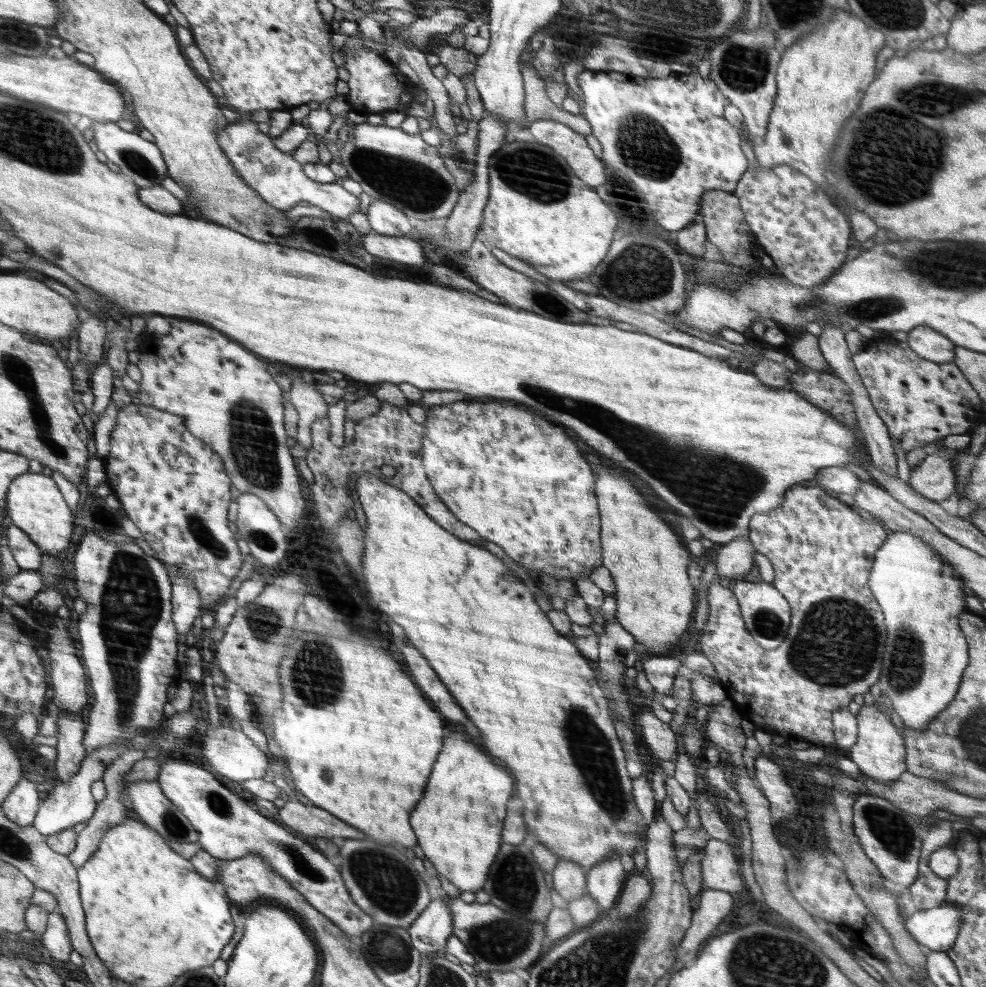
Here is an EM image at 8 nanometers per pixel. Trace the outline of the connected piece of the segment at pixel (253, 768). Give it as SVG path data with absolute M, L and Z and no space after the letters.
M223 725L218 728L210 727L203 735L203 746L200 752L217 772L222 772L222 775L240 783L250 779L262 779L266 769L269 768L268 757L254 745L242 729Z

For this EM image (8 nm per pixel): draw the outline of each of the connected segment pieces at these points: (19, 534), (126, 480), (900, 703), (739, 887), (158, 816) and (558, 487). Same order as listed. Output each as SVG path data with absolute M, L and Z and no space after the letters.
M13 524L7 529L7 532L9 546L21 570L39 570L46 555L43 548L19 526Z
M131 404L120 410L119 421L115 426L112 433L112 448L111 454L106 458L106 472L108 477L108 483L112 487L113 493L120 500L127 516L139 527L143 533L143 537L147 539L147 542L151 545L156 552L155 556L159 556L157 559L163 563L174 564L174 567L178 569L188 568L189 576L194 581L196 588L200 591L202 602L204 607L212 608L217 604L224 603L234 582L234 578L240 574L242 570L242 550L238 546L239 535L230 530L230 504L232 504L232 486L234 486L233 479L229 476L229 472L225 468L225 458L222 458L221 454L218 454L217 450L214 450L210 443L204 442L197 435L190 432L189 427L186 424L186 418L182 418L177 414L172 414L164 410L159 410L154 406L147 406L144 404Z
M894 531L875 554L870 572L870 590L884 612L888 634L878 686L890 712L895 711L906 727L924 730L936 714L954 700L964 669L968 666L967 640L958 622L958 616L967 608L963 580L960 580L960 573L947 560L942 560L929 543L906 531Z
M710 837L703 851L700 874L704 889L740 893L746 888L738 860L728 841Z
M141 780L129 786L133 809L140 819L154 827L170 842L198 843L201 835L194 824L170 800L158 781Z
M454 402L454 404L450 404L450 406L432 406L425 408L427 417L426 421L423 423L425 426L425 438L421 442L421 455L422 455L422 466L425 468L425 474L428 476L429 481L433 483L434 490L437 491L437 495L442 499L442 502L445 502L445 505L449 507L451 511L453 511L454 515L457 515L459 519L463 523L466 523L468 526L474 528L475 531L478 531L478 534L481 534L484 540L488 540L490 542L494 542L494 544L498 544L514 562L518 562L522 568L526 568L526 572L530 574L532 571L535 573L546 573L554 578L563 578L570 579L574 582L580 575L586 575L589 578L589 574L594 567L603 566L602 564L602 549L601 549L601 517L599 514L599 508L596 506L596 496L594 496L594 474L592 474L592 470L590 470L590 466L588 466L588 462L582 458L582 454L580 454L580 450L578 450L578 446L566 436L566 432L562 430L562 428L558 428L558 426L552 426L550 422L546 422L544 418L538 418L538 416L534 416L532 412L528 412L528 410L522 410L522 408L516 408L516 406L502 406L502 404L496 404L496 402L490 402L490 404L482 404L482 402Z

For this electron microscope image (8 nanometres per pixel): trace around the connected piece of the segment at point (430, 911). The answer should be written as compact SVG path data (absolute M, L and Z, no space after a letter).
M446 894L446 896L432 899L428 906L418 915L418 918L408 927L413 948L423 956L437 954L439 950L444 950L447 946L447 938L452 935L451 912L445 903L445 900L449 898Z

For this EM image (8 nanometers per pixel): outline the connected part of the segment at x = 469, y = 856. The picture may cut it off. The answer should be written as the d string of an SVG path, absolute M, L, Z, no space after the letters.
M460 734L446 738L446 750L442 750L442 758L434 766L434 778L426 786L426 798L414 810L414 832L426 859L460 891L475 894L485 886L489 869L501 850L500 832L506 818L506 802L512 792L512 776L494 764L474 742Z

